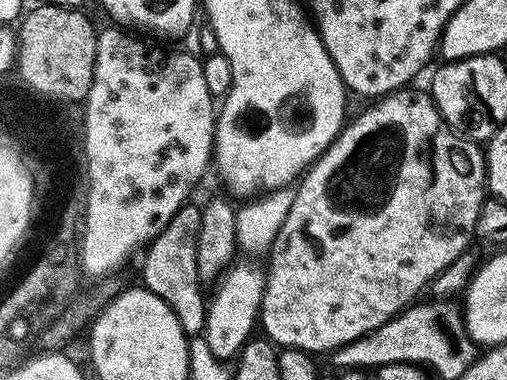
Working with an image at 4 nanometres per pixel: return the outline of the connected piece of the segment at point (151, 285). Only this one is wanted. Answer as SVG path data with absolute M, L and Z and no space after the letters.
M188 202L177 210L177 214L164 226L158 236L146 249L147 257L143 260L142 287L148 288L157 298L169 304L179 315L179 324L188 334L199 334L203 323L207 321L205 296L199 293L201 281L197 270L197 238L201 226L201 211Z

